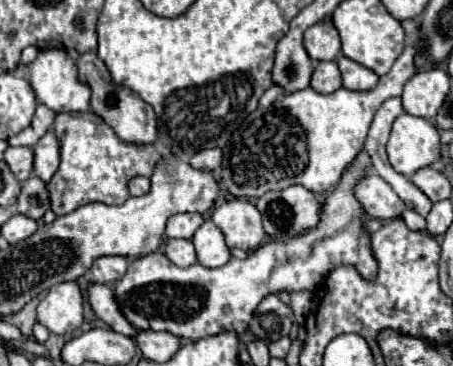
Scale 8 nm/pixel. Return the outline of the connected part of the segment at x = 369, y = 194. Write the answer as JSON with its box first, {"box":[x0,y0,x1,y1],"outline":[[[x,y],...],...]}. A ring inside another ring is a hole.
{"box":[353,174,405,220],"outline":[[[365,174],[359,178],[353,192],[369,218],[393,220],[405,210],[405,202],[379,174]]]}

